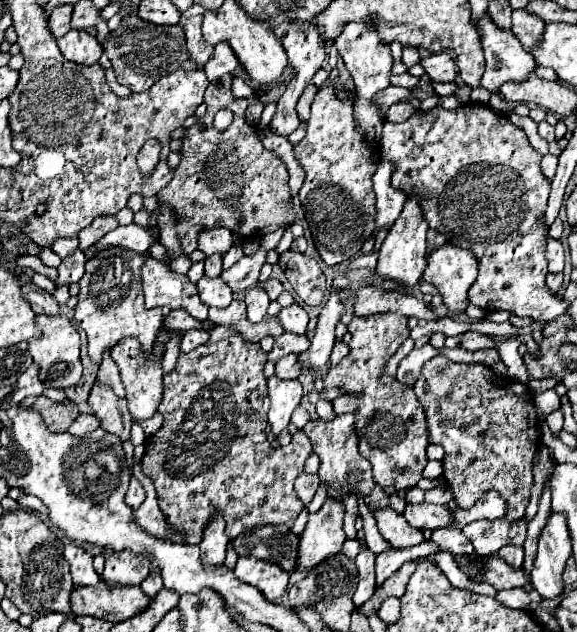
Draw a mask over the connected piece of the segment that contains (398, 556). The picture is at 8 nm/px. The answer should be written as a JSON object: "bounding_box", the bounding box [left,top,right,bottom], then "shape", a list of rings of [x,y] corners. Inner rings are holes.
{"bounding_box":[376,542,438,586],"shape":[[[420,542],[418,546],[412,546],[412,548],[390,548],[382,554],[376,556],[376,582],[378,586],[382,586],[382,582],[386,578],[390,578],[402,564],[406,562],[418,562],[418,560],[424,560],[432,554],[438,554],[438,546],[434,546],[434,542]]]}

